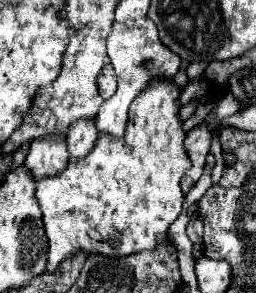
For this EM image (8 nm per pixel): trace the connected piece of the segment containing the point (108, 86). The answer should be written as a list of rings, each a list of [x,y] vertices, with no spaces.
[[[102,68],[102,72],[98,74],[98,92],[102,98],[110,98],[116,92],[116,76],[114,76],[114,68]]]

